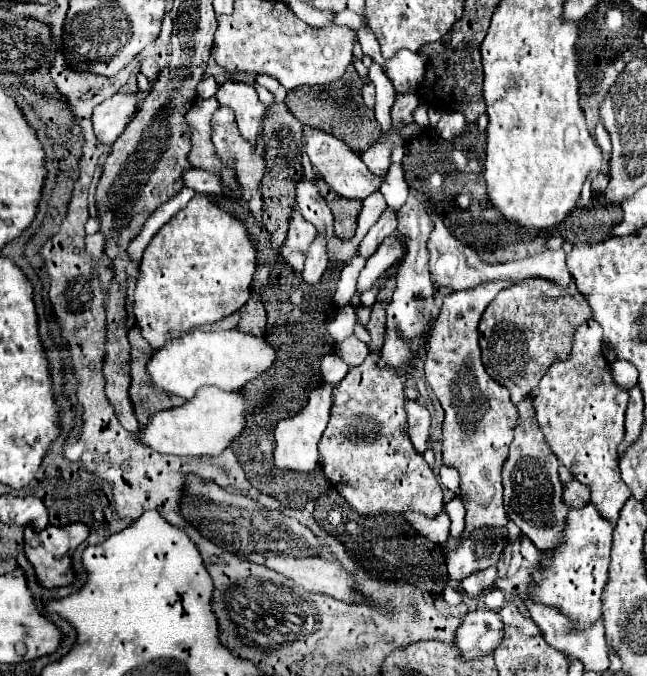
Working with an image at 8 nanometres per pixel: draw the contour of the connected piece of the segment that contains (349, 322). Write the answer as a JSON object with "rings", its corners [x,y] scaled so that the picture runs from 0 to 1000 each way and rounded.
{"rings":[[[538,450],[532,456],[521,456],[521,466],[518,466],[518,472],[512,478],[507,478],[505,488],[521,510],[547,493],[549,479],[549,457]]]}

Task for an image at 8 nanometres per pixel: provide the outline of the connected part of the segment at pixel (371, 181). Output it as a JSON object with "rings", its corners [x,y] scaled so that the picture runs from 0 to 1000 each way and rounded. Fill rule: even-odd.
{"rings":[[[478,191],[478,200],[468,203],[468,212],[471,212],[471,220],[474,220],[474,229],[481,235],[481,241],[487,244],[487,250],[493,253],[493,259],[502,265],[502,271],[509,271],[527,291],[536,291],[536,294],[567,294],[573,286],[580,286],[589,274],[589,262],[580,262],[567,247],[564,241],[558,238],[558,232],[552,226],[546,226],[527,206],[502,197],[502,194],[493,194],[493,191]]]}

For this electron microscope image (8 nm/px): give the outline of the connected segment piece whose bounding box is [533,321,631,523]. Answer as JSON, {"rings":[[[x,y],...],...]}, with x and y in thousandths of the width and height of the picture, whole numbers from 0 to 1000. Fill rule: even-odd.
{"rings":[[[920,475],[892,484],[879,528],[858,534],[824,578],[827,617],[852,667],[892,712],[913,723],[913,744],[944,774],[957,768],[963,744],[975,735],[954,688],[969,590],[972,578],[963,578],[944,561],[944,540],[932,528],[932,487]]]}

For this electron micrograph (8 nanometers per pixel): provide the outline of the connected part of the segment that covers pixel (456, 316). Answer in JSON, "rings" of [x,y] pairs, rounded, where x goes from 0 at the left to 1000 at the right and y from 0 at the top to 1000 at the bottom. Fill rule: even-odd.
{"rings":[[[759,416],[691,436],[679,469],[669,478],[663,516],[657,525],[660,567],[688,605],[682,673],[685,682],[700,688],[713,703],[716,744],[722,753],[719,786],[713,794],[722,794],[737,780],[781,780],[787,774],[787,765],[777,753],[774,694],[796,646],[793,635],[802,620],[802,608],[790,596],[787,578],[753,555],[743,537],[737,490],[737,478],[753,451],[787,422],[796,422],[796,416]]]}

